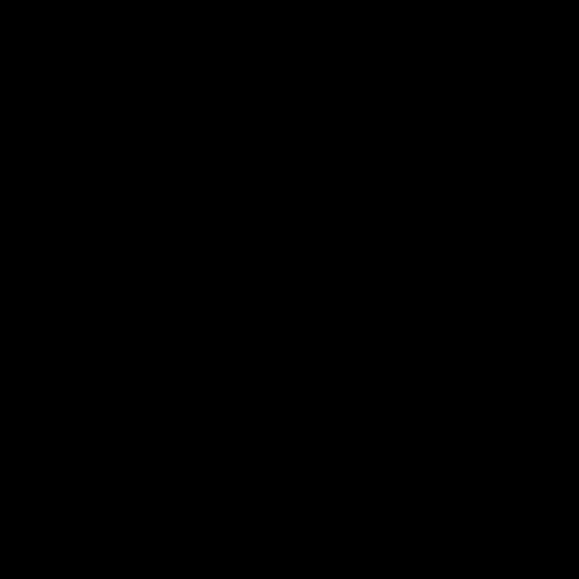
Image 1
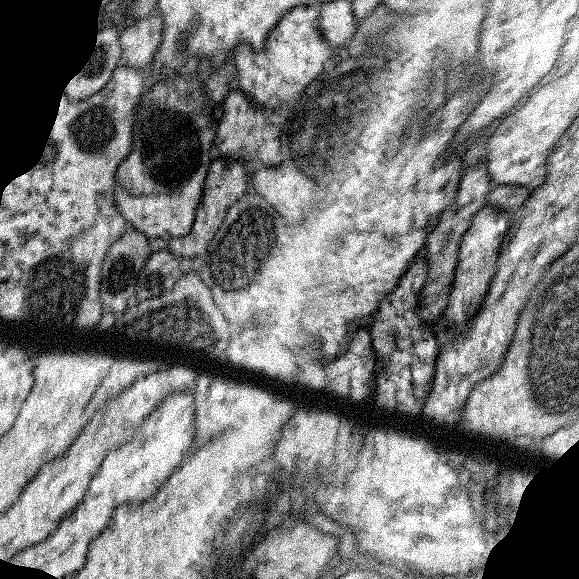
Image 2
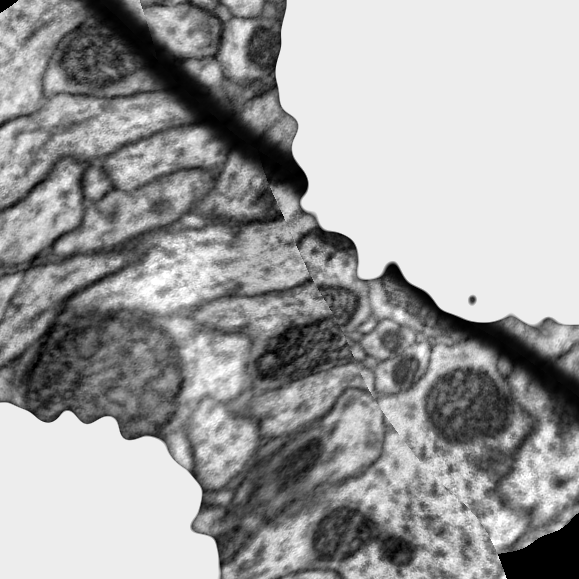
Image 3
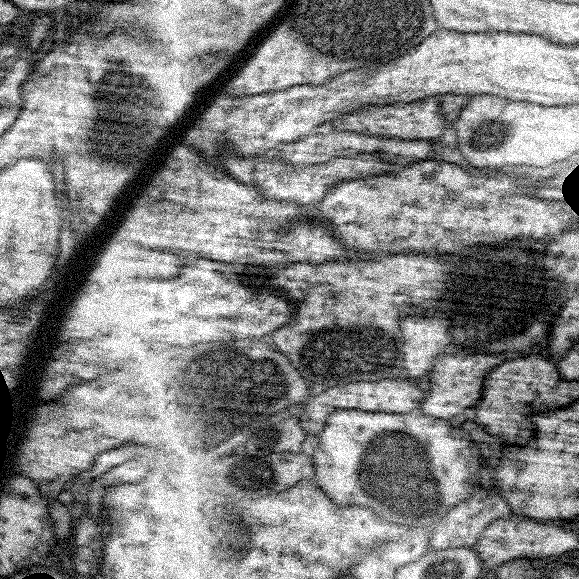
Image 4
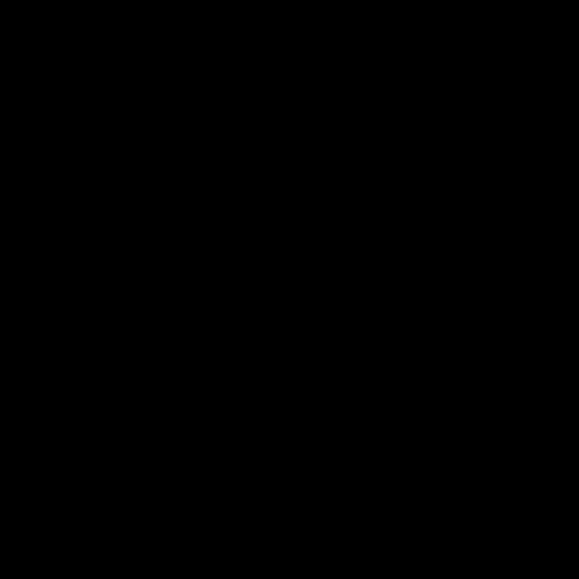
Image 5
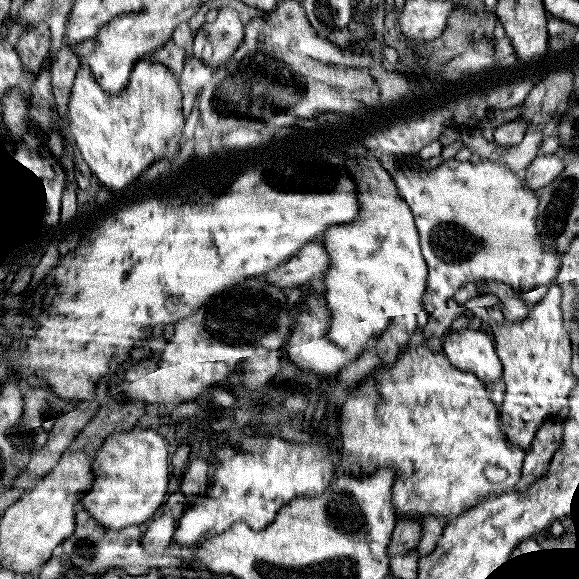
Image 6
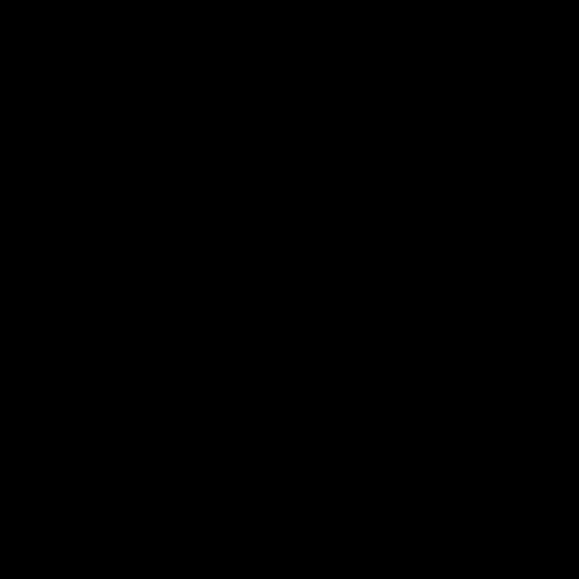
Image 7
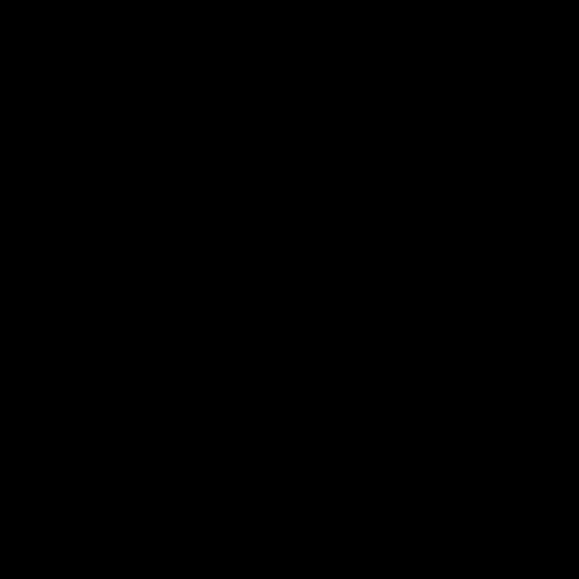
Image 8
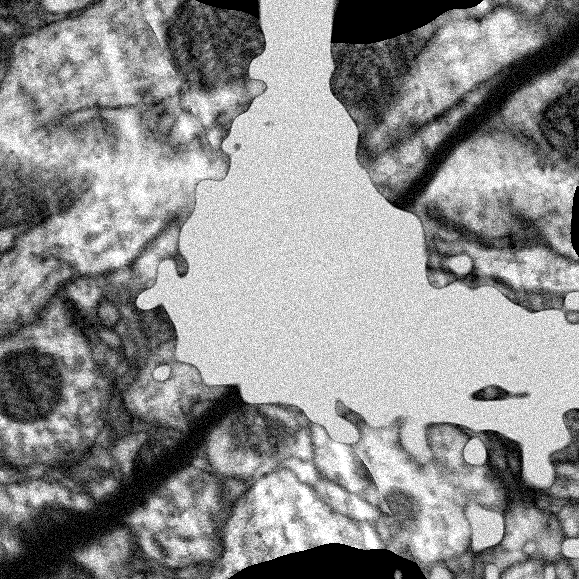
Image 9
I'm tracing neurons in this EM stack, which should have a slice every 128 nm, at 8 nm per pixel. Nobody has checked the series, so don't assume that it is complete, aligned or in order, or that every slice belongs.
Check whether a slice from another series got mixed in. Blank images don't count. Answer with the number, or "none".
6

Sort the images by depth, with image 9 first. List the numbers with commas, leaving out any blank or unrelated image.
9, 4, 2, 3

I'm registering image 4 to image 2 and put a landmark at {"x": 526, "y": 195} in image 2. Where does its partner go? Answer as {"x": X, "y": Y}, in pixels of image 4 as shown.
{"x": 445, "y": 95}

